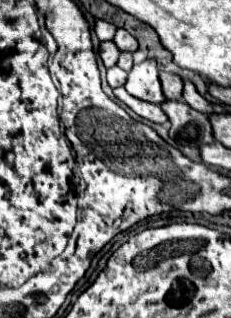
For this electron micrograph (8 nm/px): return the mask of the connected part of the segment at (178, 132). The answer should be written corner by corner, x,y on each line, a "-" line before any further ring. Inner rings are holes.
164,101
160,107
170,119
170,139
176,143
200,147
214,141
206,113
198,113
184,101

